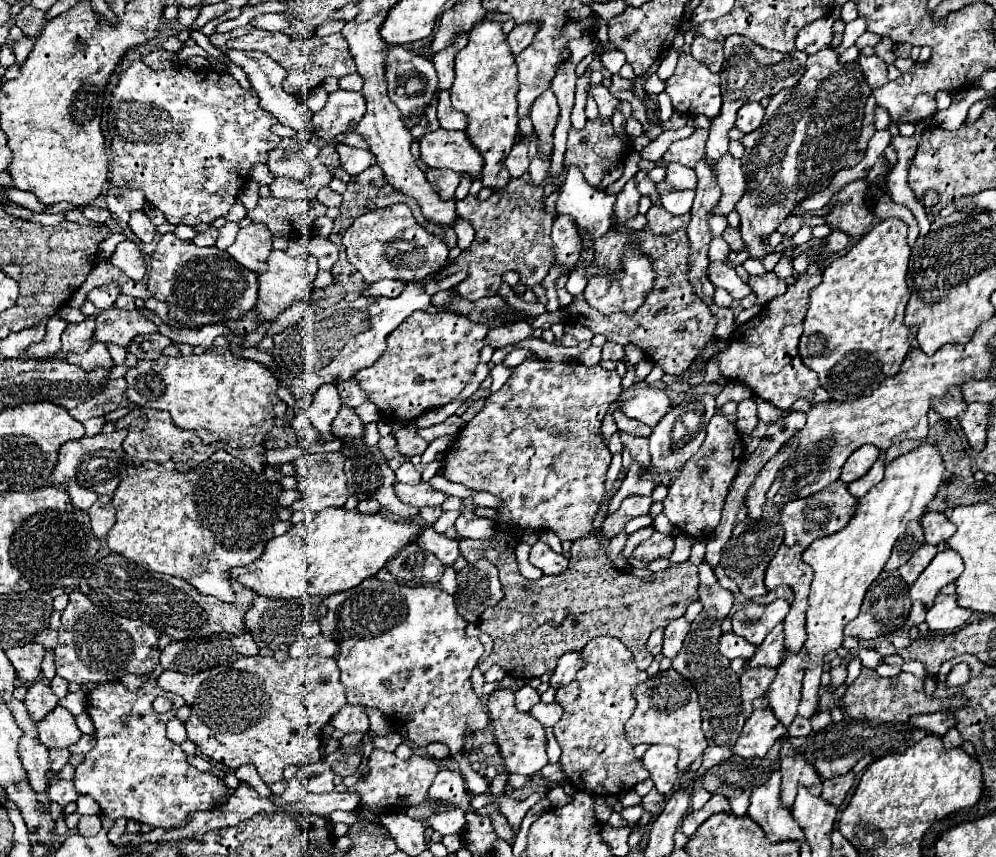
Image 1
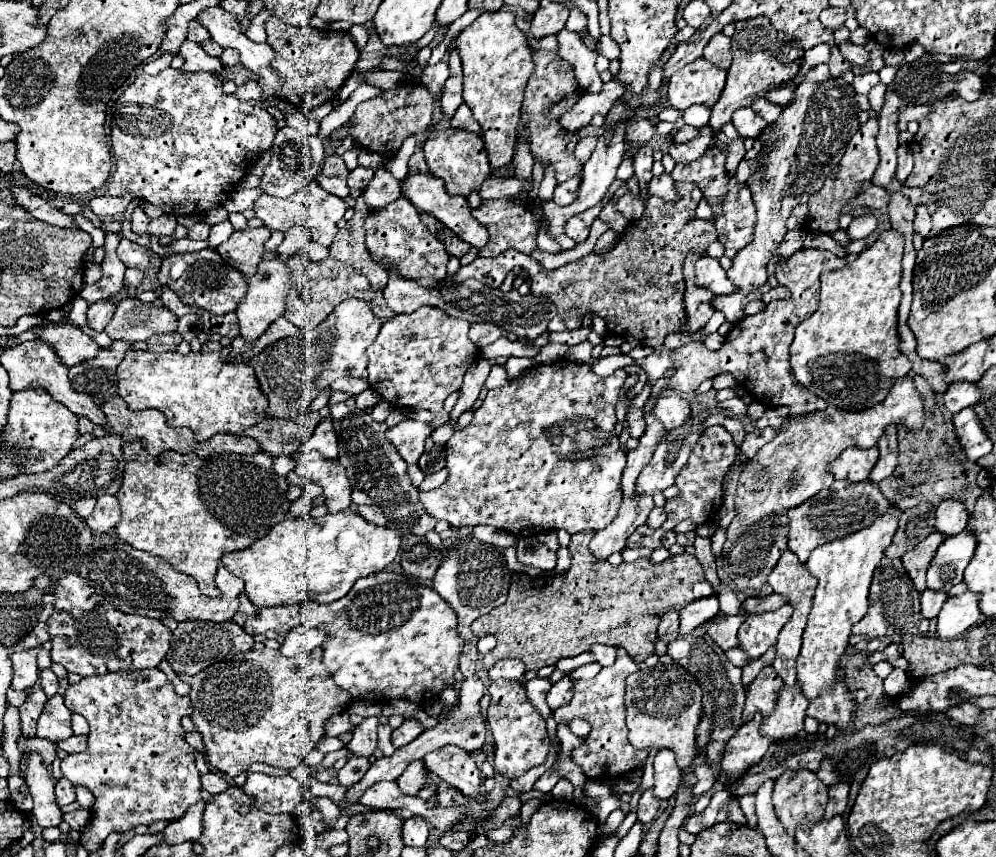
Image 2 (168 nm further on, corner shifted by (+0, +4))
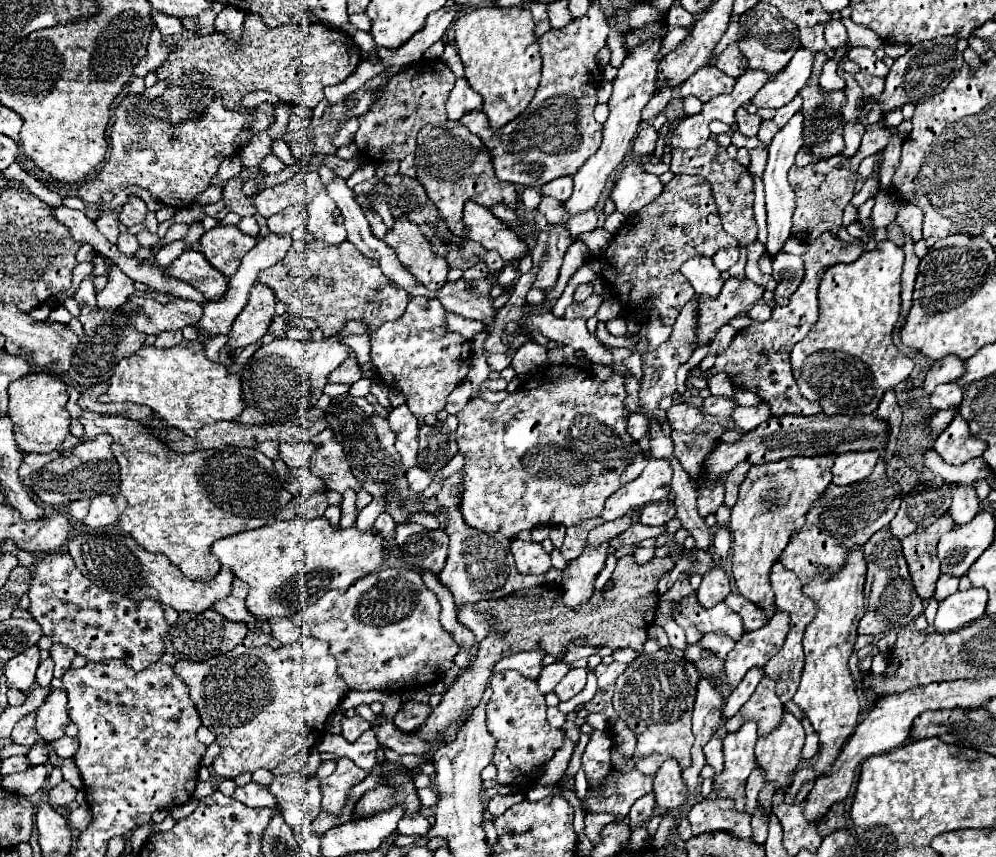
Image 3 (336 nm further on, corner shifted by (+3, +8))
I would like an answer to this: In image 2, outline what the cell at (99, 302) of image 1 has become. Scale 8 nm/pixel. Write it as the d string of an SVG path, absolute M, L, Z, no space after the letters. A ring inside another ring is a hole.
M105 233L105 261L103 261L103 277L95 285L85 285L81 289L81 297L87 303L95 303L101 299L113 299L123 287L123 275L125 275L125 265L117 257L117 245L119 245L119 235L117 233Z

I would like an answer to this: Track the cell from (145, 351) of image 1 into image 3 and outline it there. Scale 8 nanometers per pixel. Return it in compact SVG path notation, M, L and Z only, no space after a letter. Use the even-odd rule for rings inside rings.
M172 331L172 333L158 333L154 345L158 349L166 349L166 347L174 347L182 341L182 333L180 331Z

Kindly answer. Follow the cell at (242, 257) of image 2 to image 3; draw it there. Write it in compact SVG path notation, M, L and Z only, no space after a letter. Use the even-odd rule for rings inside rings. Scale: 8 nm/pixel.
M214 227L202 235L200 251L204 257L222 271L226 277L232 277L240 265L240 259L256 245L256 237L244 235L238 227Z

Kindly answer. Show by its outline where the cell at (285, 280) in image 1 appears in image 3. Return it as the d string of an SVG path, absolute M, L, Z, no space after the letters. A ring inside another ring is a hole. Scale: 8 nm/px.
M256 283L254 289L250 291L246 307L232 323L228 345L236 349L262 339L262 335L268 331L274 319L274 307L276 307L274 291L262 283Z

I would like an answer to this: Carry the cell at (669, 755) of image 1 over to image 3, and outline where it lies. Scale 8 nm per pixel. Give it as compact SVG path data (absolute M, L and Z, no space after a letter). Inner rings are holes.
M666 759L654 773L654 795L656 803L664 809L678 809L684 805L686 787L680 777L680 765L676 759Z

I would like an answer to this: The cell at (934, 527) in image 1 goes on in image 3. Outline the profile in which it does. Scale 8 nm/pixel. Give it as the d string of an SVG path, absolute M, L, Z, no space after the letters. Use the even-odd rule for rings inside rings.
M956 487L952 491L952 505L948 509L948 515L954 519L956 525L964 525L974 519L974 515L980 511L978 509L978 497L974 487Z

